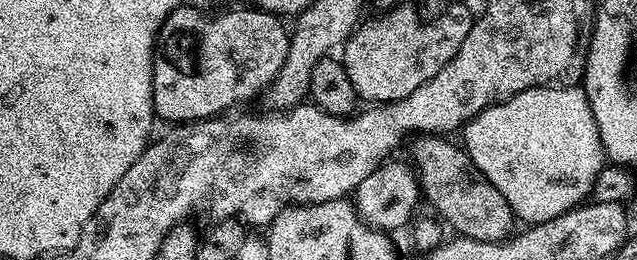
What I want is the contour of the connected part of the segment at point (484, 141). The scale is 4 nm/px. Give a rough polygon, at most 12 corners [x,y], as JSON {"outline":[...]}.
{"outline":[[581,85],[537,86],[460,134],[515,219],[581,206],[604,165]]}

